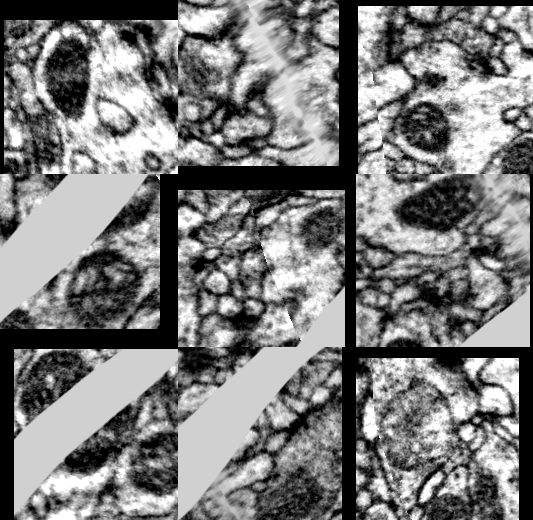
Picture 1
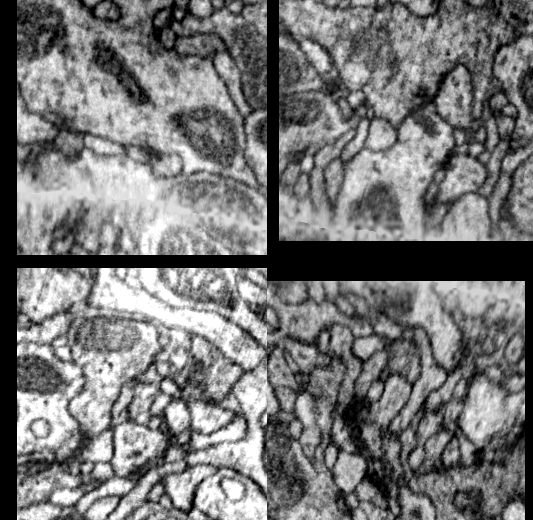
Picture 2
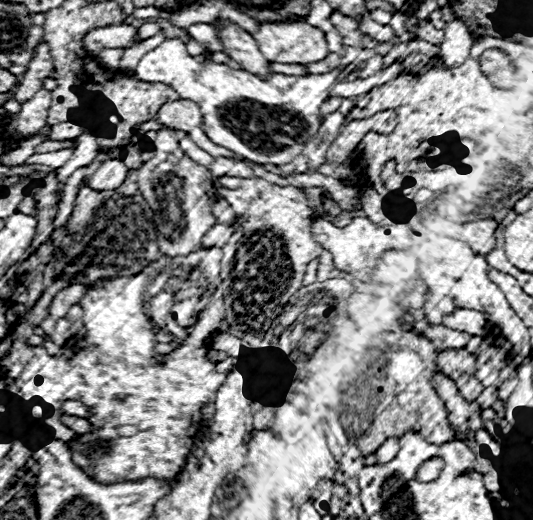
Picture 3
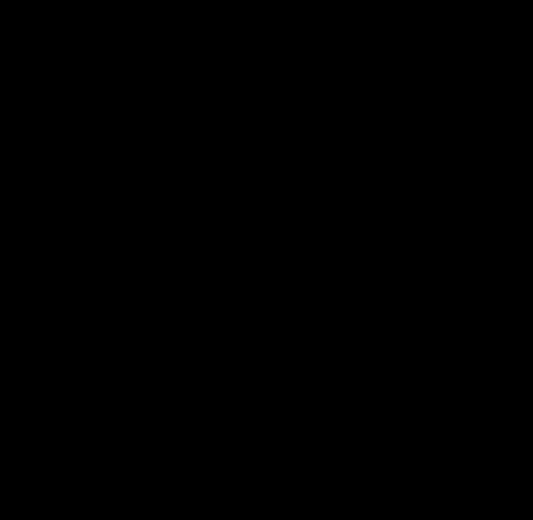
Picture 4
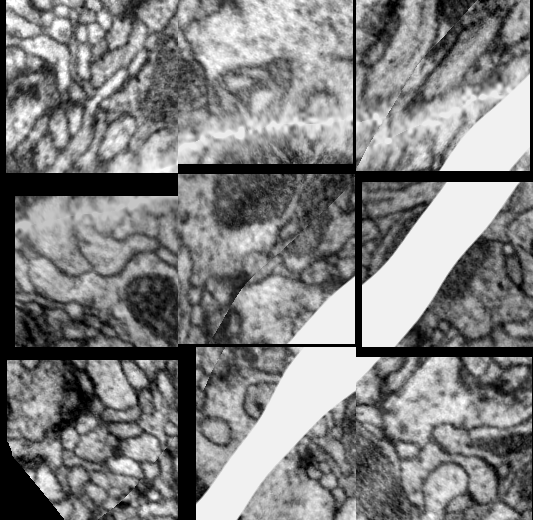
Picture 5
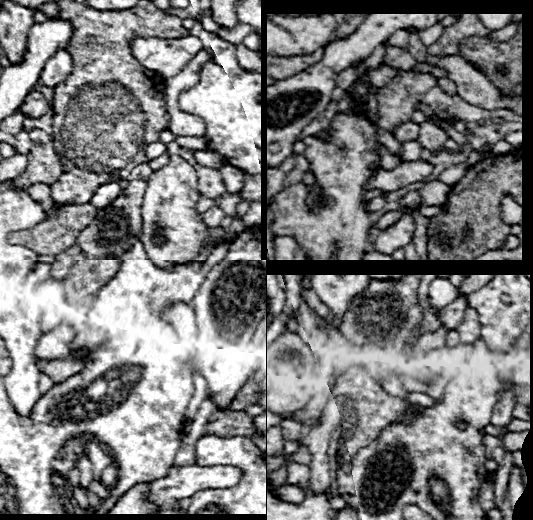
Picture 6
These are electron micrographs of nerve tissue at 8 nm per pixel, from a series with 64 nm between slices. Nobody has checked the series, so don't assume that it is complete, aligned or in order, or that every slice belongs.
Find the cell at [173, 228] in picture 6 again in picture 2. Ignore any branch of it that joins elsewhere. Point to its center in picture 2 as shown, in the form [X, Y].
[308, 121]

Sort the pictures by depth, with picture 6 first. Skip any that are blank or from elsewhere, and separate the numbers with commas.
6, 1, 2, 3, 5

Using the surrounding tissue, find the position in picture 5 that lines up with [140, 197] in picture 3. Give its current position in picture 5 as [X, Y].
[163, 127]

